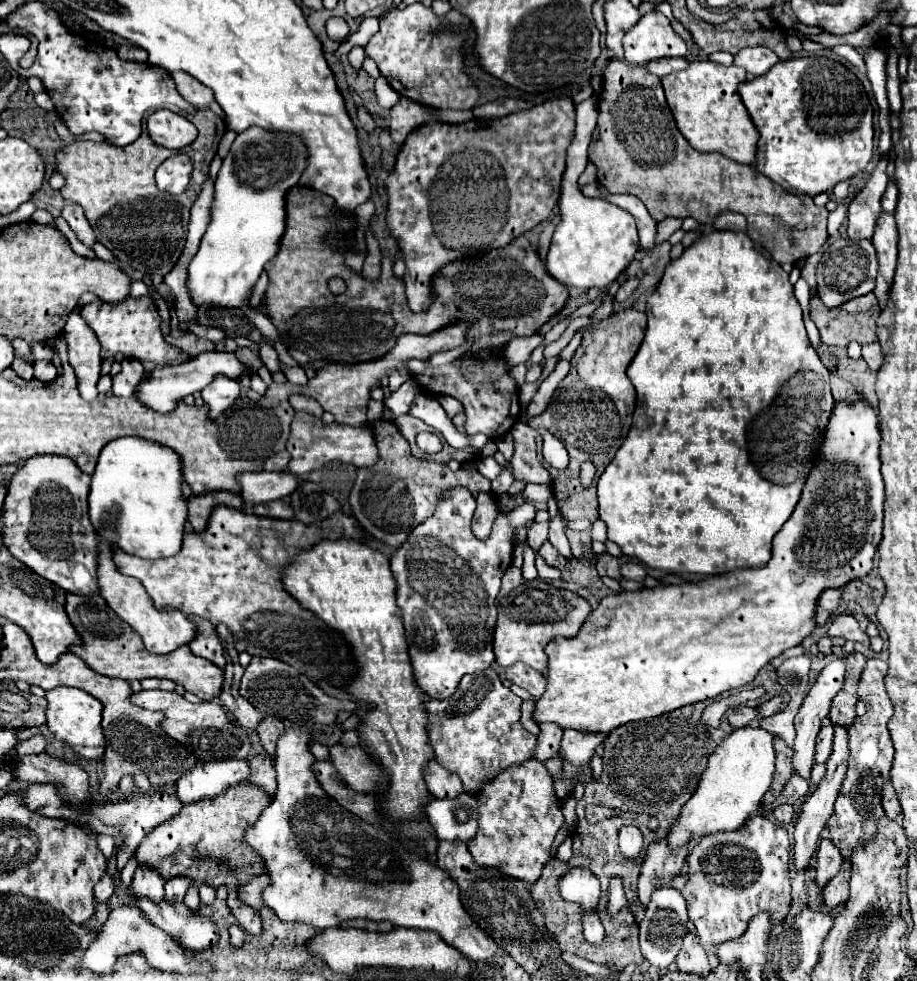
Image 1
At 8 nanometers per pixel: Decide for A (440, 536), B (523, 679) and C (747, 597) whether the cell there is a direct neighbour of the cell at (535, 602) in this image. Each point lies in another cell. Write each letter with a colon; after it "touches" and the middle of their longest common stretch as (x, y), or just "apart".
A: touches (496, 613)
B: touches (527, 665)
C: touches (563, 637)

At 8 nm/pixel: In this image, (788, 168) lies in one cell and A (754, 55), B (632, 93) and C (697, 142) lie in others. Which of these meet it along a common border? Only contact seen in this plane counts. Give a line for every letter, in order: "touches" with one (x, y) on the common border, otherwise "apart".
A: touches (768, 70)
B: touches (780, 185)
C: touches (750, 119)

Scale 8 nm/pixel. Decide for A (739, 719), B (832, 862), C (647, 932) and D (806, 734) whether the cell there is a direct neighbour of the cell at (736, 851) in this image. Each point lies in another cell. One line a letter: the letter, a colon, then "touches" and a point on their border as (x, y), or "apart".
A: apart
B: apart
C: touches (685, 904)
D: apart

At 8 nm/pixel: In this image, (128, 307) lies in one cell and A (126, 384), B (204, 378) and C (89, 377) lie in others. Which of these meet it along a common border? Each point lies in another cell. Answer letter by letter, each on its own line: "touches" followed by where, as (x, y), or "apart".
A: touches (137, 360)
B: touches (169, 364)
C: touches (91, 332)

